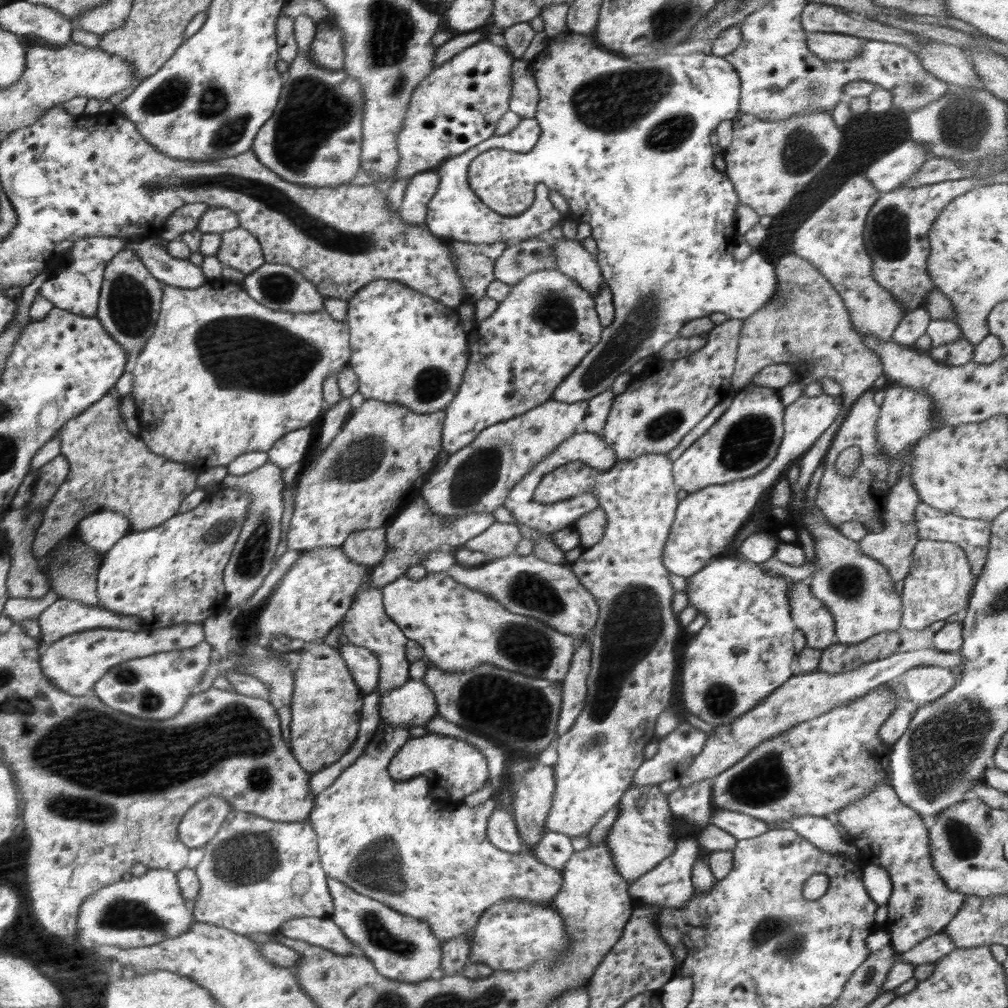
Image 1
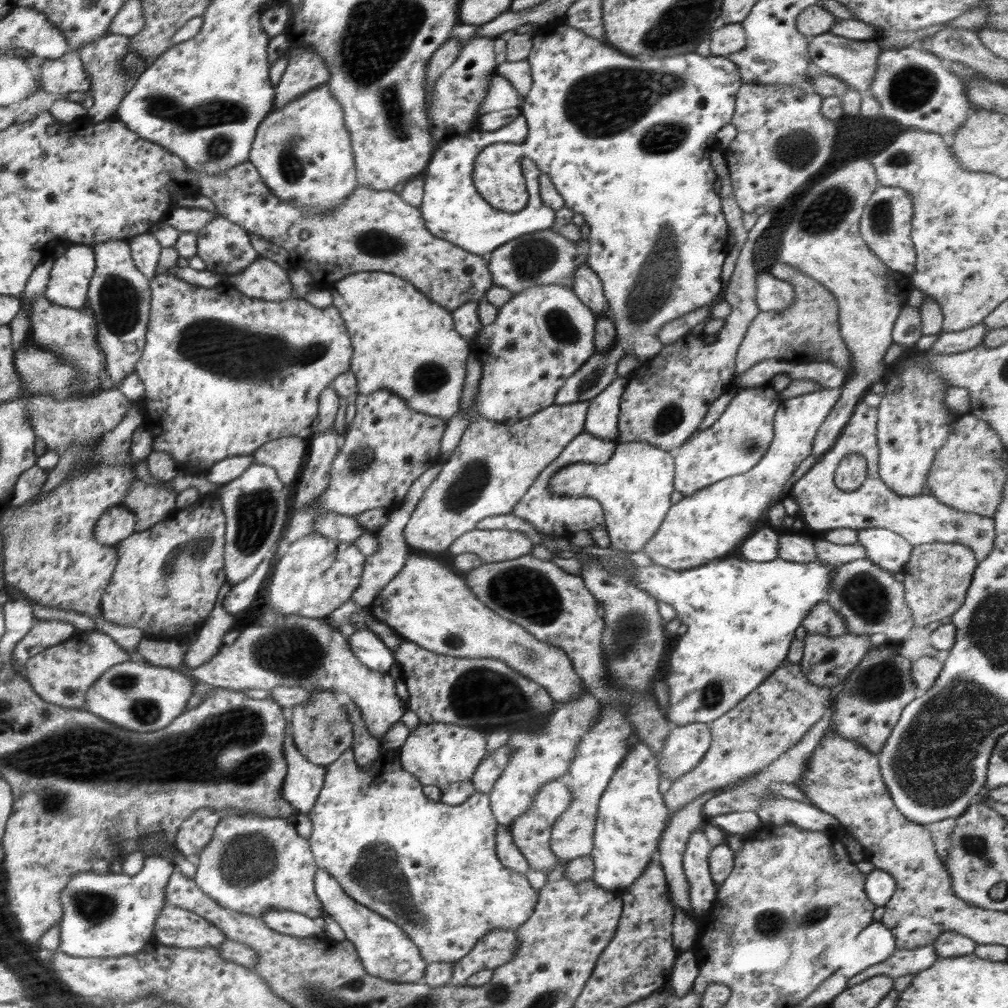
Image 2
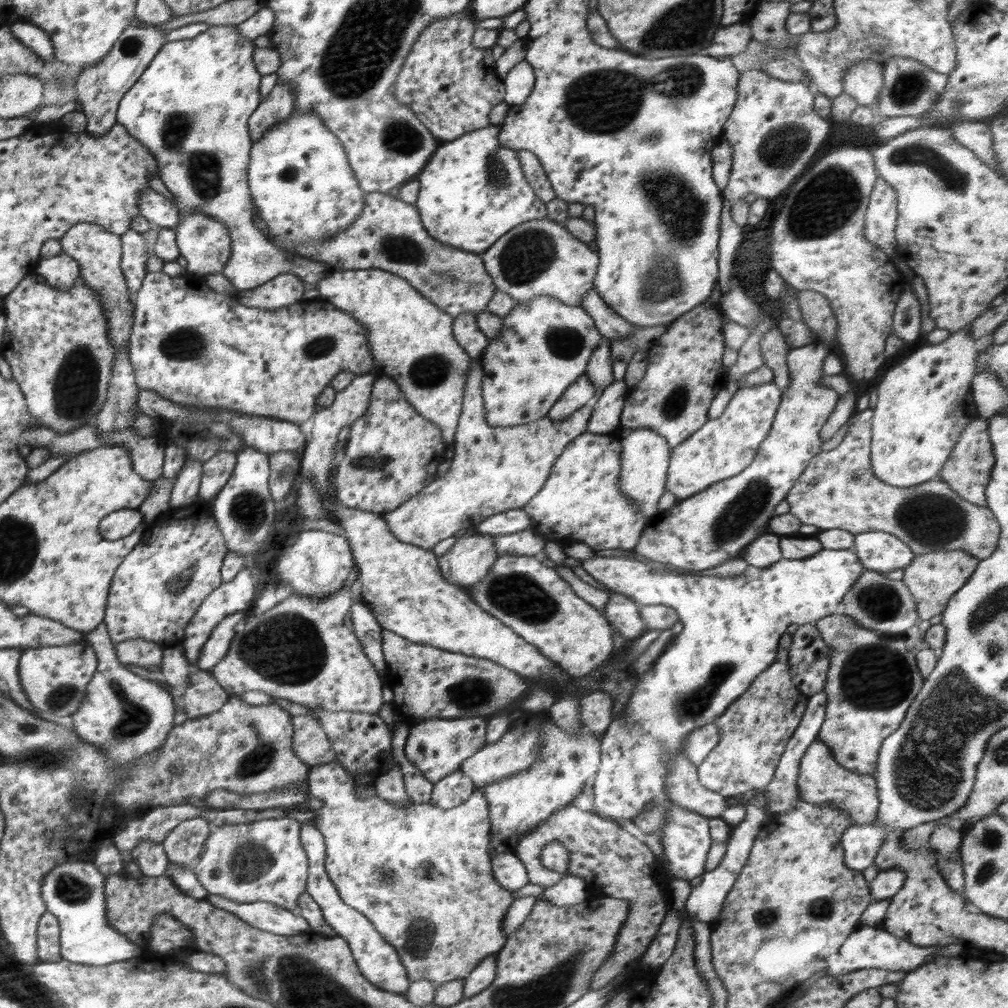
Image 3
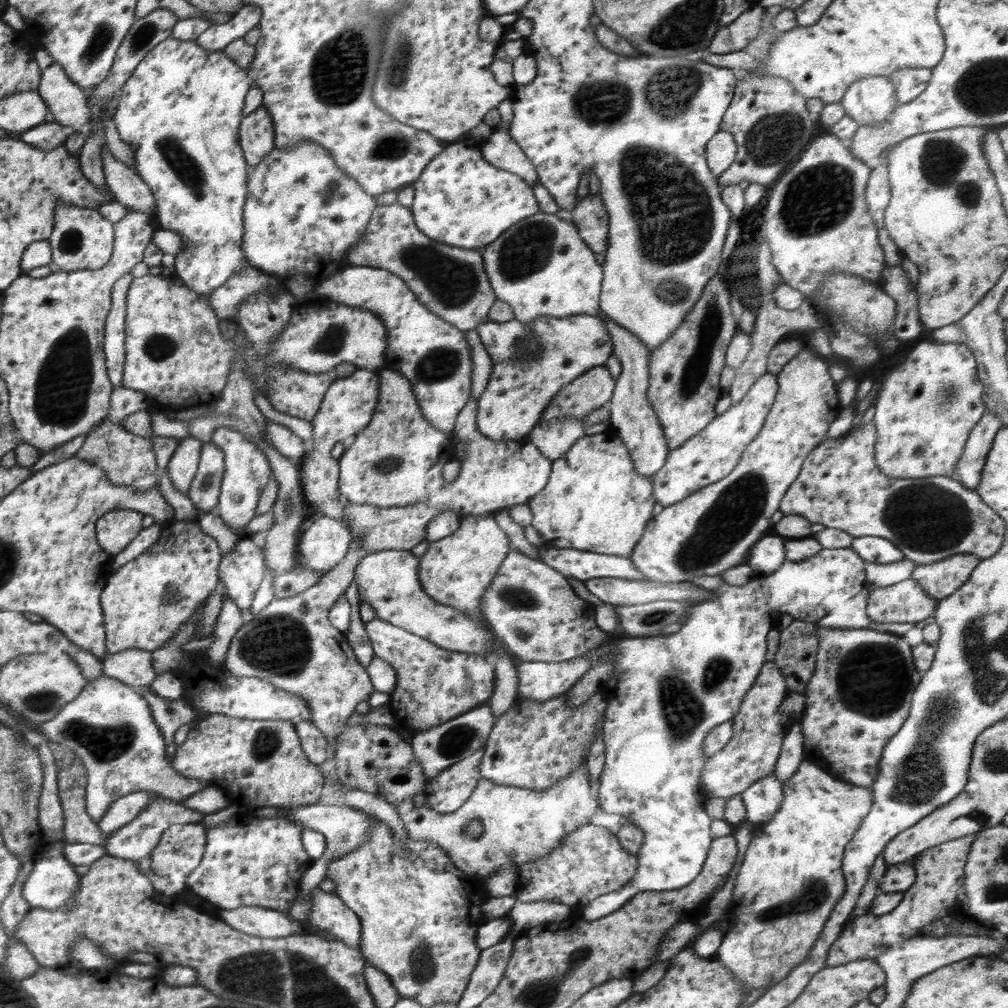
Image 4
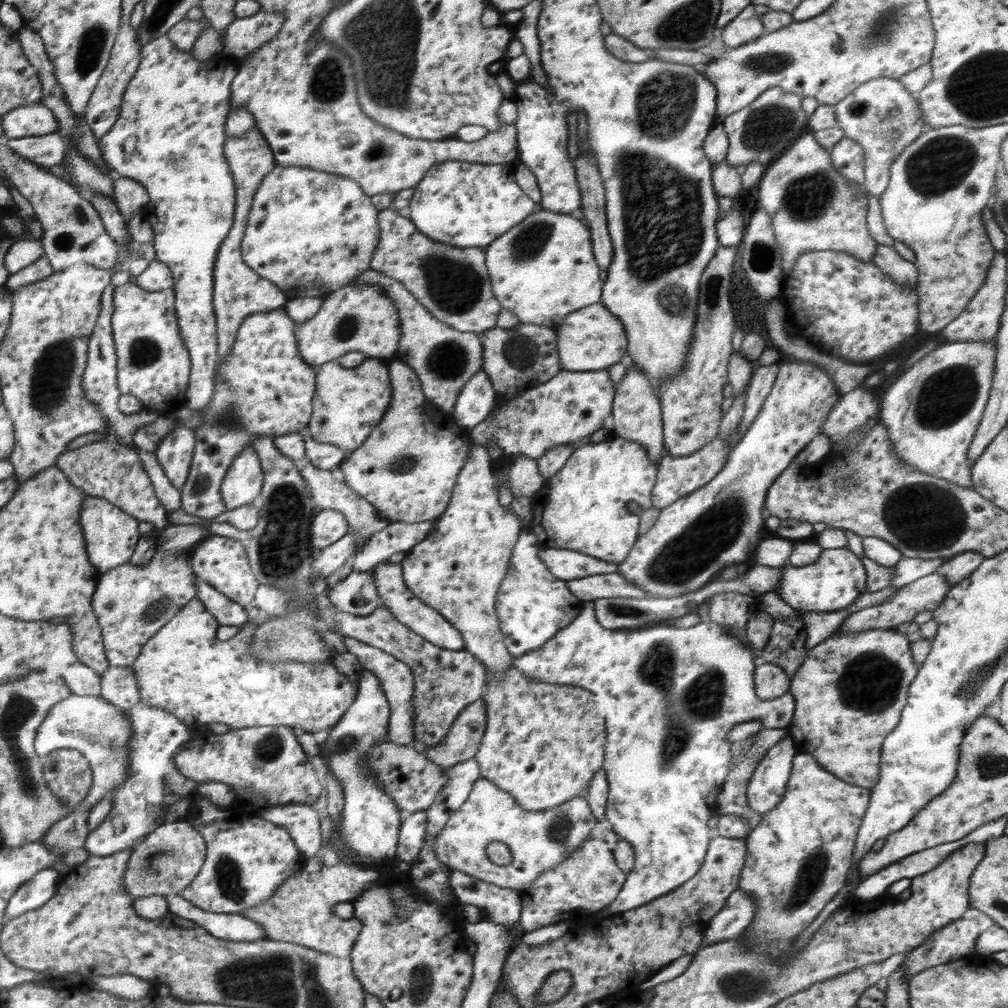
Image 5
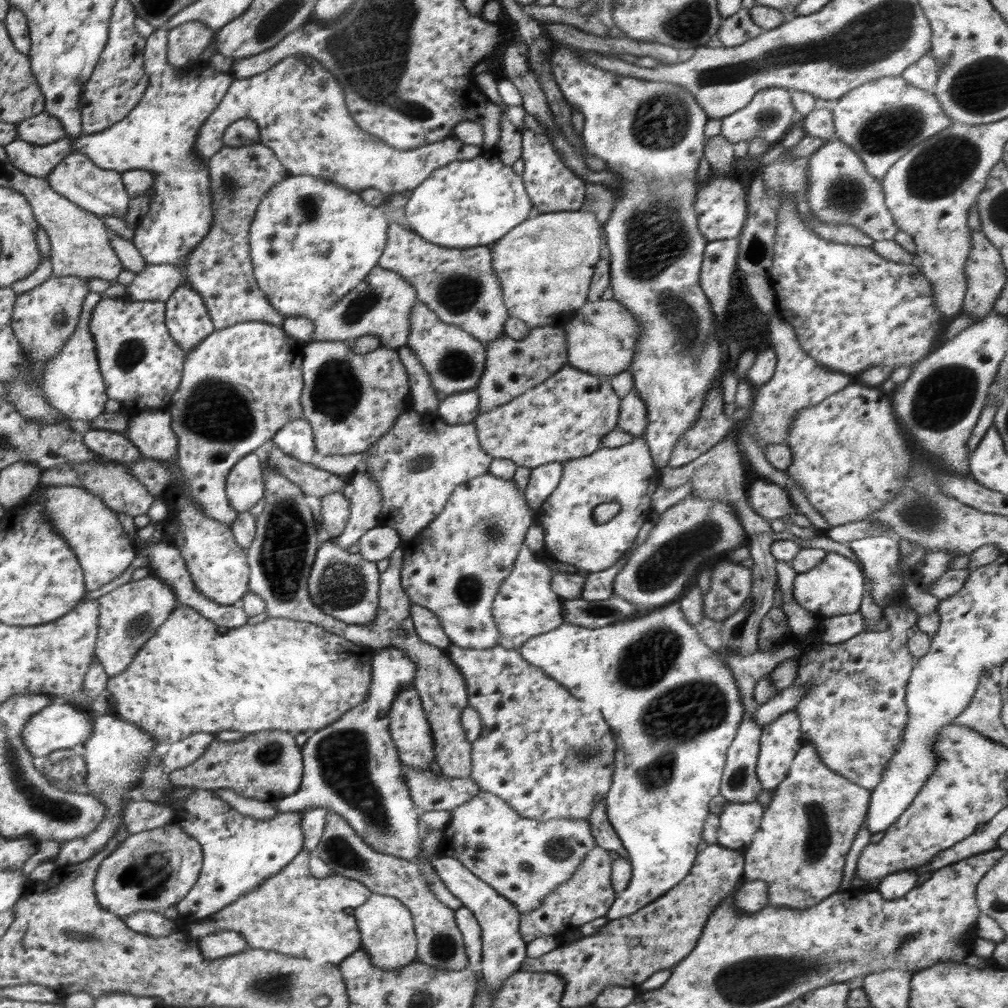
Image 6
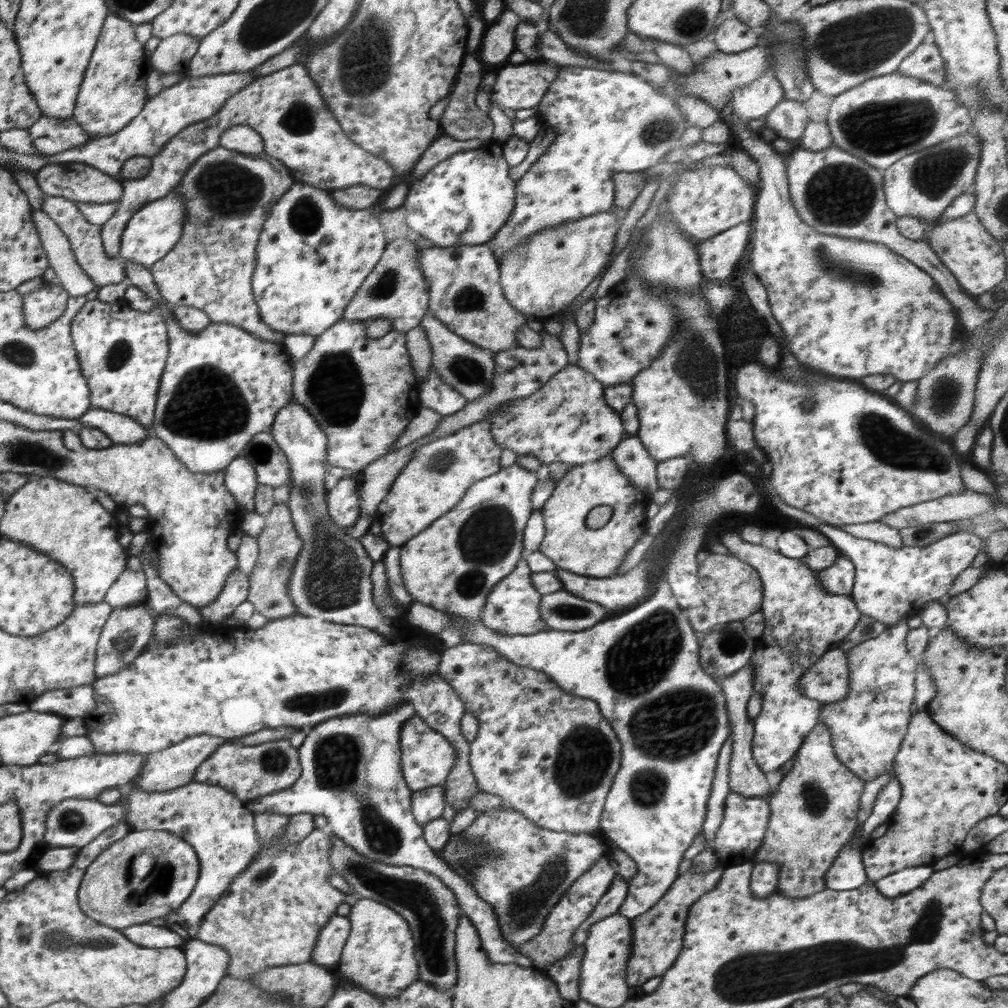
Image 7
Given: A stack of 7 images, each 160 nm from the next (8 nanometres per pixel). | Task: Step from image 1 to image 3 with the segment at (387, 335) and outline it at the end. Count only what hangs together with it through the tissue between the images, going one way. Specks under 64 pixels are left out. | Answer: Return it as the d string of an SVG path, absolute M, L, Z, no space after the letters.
M366 269L366 270L345 270L334 271L326 273L325 277L317 284L317 289L320 297L327 299L330 304L333 304L337 309L346 311L351 317L354 317L361 325L364 325L367 332L368 350L373 356L373 369L370 373L375 376L375 380L378 377L388 377L394 379L394 382L398 383L400 390L404 393L406 400L409 401L410 406L413 406L420 416L426 417L430 422L433 422L436 426L439 426L441 430L443 441L447 446L452 446L455 442L455 432L457 431L457 424L459 416L463 411L463 392L467 383L467 376L469 368L471 367L471 358L469 355L459 346L458 342L453 335L453 322L454 317L440 310L435 304L432 304L430 300L424 298L423 294L420 294L408 281L400 278L397 274L388 272L382 269Z

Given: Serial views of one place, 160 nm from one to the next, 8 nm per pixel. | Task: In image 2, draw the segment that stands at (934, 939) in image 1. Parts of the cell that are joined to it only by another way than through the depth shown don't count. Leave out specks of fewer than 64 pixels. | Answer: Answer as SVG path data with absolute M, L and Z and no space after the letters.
M932 944L912 950L896 949L892 956L889 956L886 960L869 966L866 970L849 979L847 986L854 987L869 978L882 974L894 979L908 976L909 974L916 974L926 970L937 960L937 952Z

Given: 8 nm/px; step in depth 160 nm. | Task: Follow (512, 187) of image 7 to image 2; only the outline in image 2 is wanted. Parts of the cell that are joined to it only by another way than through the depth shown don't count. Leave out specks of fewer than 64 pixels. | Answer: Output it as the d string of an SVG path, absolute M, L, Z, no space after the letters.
M522 116L499 128L496 132L472 132L462 138L454 138L435 150L426 167L422 204L418 208L426 228L438 238L442 238L472 254L483 256L491 253L505 242L523 234L550 229L556 212L541 201L539 176L535 162L528 157L521 158L521 171L529 192L528 204L518 212L496 210L485 202L474 186L473 168L476 157L485 147L495 143L522 144L528 138L526 119Z

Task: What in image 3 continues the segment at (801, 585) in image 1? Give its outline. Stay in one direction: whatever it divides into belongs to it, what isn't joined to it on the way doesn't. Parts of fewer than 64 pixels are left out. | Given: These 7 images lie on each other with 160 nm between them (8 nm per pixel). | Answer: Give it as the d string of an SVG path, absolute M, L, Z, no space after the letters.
M841 611L818 620L815 626L823 641L832 650L823 690L828 697L825 704L825 719L817 738L826 743L840 766L860 774L873 775L876 772L881 744L900 726L908 707L922 689L925 678L920 674L915 656L905 647L902 636L886 636L864 629Z

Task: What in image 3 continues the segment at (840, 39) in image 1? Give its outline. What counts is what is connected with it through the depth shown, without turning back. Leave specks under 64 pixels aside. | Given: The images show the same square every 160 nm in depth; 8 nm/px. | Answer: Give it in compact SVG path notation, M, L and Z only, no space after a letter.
M857 60L850 69L844 71L844 76L842 76L843 92L856 99L859 106L874 107L878 101L878 94L882 91L882 85L884 85L883 67L873 60Z

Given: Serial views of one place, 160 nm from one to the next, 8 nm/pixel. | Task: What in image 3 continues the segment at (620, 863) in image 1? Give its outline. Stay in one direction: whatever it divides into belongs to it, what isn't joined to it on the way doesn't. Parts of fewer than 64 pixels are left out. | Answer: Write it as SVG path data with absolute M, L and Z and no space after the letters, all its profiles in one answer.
M868 531L855 535L854 539L854 552L850 550L820 550L817 554L811 557L797 560L781 559L775 564L769 565L765 568L756 568L749 565L744 573L739 576L700 576L695 573L668 573L663 570L652 570L648 565L638 562L636 560L628 560L626 558L607 558L607 556L601 556L594 549L590 548L586 543L574 543L572 545L564 546L564 553L566 556L581 561L581 568L590 574L596 582L602 586L608 588L608 591L612 593L618 593L626 596L626 598L633 599L637 604L648 604L650 602L660 602L664 605L670 605L672 608L676 608L679 620L684 625L682 632L675 635L668 646L659 654L658 658L653 662L653 665L641 675L635 675L637 677L638 684L636 684L636 690L632 692L632 698L628 699L627 709L623 712L623 715L619 719L614 719L609 724L606 732L601 738L601 759L595 774L595 778L591 781L590 787L594 794L594 808L598 810L600 816L604 816L608 819L624 818L624 820L630 820L640 813L648 810L650 807L654 807L658 802L667 800L667 792L665 789L665 780L667 774L669 774L669 760L673 754L682 753L683 742L685 738L689 736L690 732L695 728L700 728L708 723L714 723L715 720L724 714L724 711L738 699L748 688L752 685L753 680L766 670L772 662L776 660L776 651L778 646L789 650L792 643L792 632L791 629L794 627L804 626L804 624L816 623L818 620L835 614L841 611L841 602L844 596L850 591L850 586L854 585L860 574L865 569L871 569L879 571L880 573L892 572L892 570L904 569L910 565L910 562L915 558L916 555L908 549L908 545L904 544L899 538L892 534L888 534L884 531Z

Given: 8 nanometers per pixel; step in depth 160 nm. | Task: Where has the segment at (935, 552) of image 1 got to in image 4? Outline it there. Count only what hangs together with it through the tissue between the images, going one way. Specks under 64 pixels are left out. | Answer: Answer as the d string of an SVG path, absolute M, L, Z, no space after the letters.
M958 554L928 565L916 565L910 579L938 602L965 584L980 562L974 554Z

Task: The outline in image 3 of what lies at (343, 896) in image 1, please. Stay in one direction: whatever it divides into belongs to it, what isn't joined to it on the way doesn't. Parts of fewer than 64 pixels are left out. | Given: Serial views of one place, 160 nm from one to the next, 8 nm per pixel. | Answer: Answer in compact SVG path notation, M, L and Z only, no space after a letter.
M300 822L301 843L308 859L308 876L305 890L320 905L323 918L333 928L338 937L342 937L351 948L354 960L364 978L382 990L404 994L411 982L408 980L406 969L401 963L397 950L383 939L375 926L358 910L344 904L334 883L325 871L325 844L323 835L310 822Z

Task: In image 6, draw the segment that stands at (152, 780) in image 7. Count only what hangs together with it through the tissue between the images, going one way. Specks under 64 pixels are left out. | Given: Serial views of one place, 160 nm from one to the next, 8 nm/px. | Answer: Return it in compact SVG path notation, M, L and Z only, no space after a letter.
M199 732L165 747L161 760L164 772L171 774L198 761L215 739L215 733Z

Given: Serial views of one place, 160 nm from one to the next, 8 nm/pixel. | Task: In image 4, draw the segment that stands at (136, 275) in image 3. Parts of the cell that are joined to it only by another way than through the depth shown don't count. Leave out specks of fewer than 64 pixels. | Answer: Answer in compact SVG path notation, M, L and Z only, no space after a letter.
M131 272L120 277L112 287L110 312L104 325L102 351L106 359L106 374L113 390L121 385L123 369L126 366L126 293L133 276Z

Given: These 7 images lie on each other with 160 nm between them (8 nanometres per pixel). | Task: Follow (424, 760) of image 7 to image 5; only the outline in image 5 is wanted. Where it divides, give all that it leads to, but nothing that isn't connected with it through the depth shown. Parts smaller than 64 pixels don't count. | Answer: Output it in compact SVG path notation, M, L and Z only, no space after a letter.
M344 636L343 639L348 652L352 652L358 658L362 668L366 671L372 671L380 679L380 688L382 688L391 708L387 726L387 738L402 746L413 746L416 738L413 729L412 693L414 693L414 679L412 671L404 662L383 650L364 644L364 642L360 642L355 638Z

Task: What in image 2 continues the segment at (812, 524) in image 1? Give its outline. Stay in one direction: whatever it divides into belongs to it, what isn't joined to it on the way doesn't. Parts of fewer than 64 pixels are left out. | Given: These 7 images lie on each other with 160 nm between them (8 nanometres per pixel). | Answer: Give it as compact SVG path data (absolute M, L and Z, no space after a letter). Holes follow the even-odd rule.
M856 158L842 164L804 192L792 210L790 226L783 235L778 261L796 267L835 296L839 308L839 333L852 353L851 374L848 374L839 399L814 437L811 454L817 458L836 442L856 405L863 401L876 382L882 380L888 367L883 358L892 344L894 323L913 289L911 274L890 270L861 237L859 224L863 210L878 186L871 161ZM857 559L834 568L828 587L828 603L844 618L844 626L854 635L881 632L887 636L889 643L899 643L907 638L914 626L909 606L905 603L902 582L894 579L894 573L867 559Z

